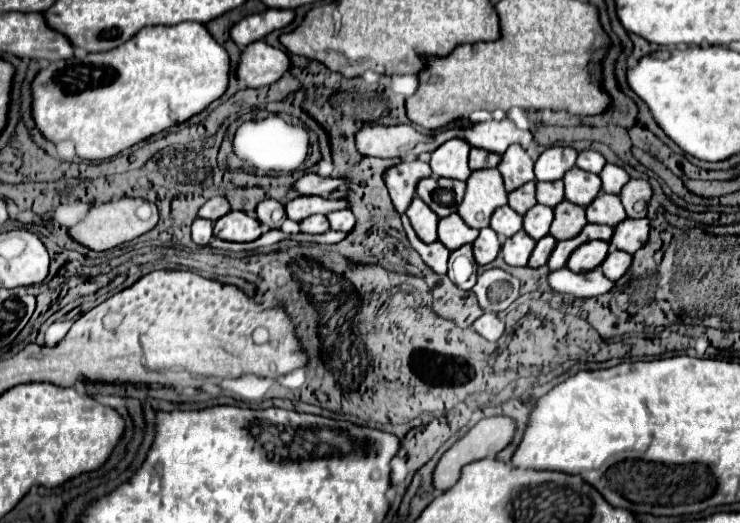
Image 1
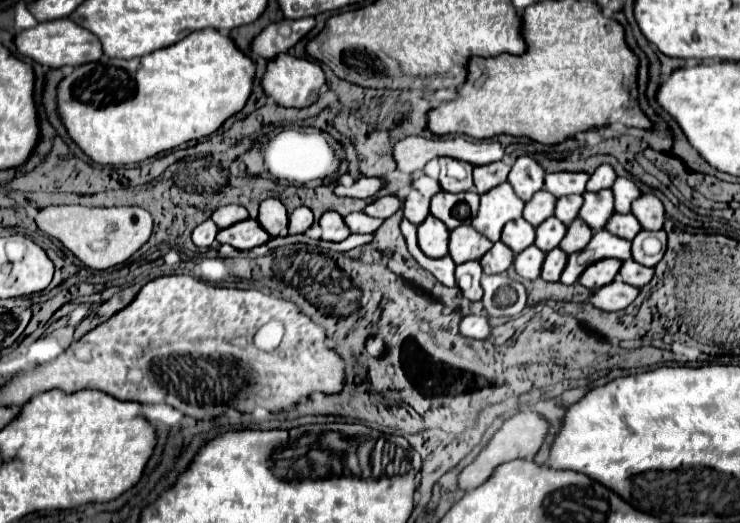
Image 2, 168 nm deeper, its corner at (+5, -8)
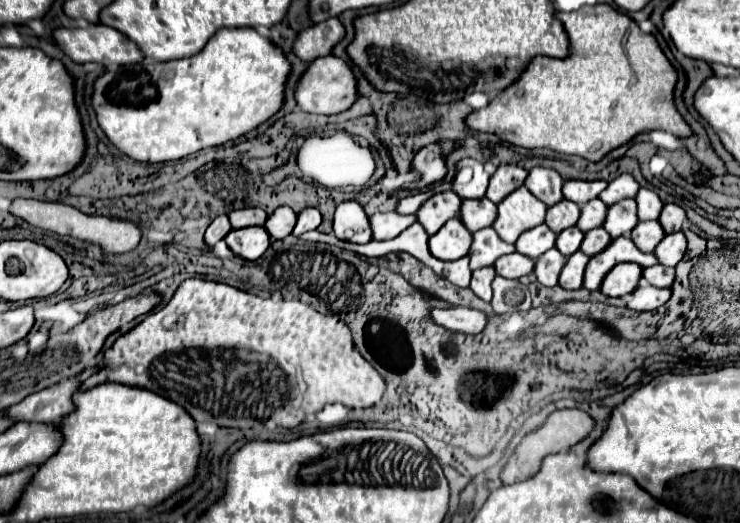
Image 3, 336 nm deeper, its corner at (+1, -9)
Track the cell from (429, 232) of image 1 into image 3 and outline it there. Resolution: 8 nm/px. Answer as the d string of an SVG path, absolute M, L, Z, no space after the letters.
M451 219L441 227L441 231L429 237L429 251L441 261L457 261L469 253L471 243L473 235L467 231L463 221Z

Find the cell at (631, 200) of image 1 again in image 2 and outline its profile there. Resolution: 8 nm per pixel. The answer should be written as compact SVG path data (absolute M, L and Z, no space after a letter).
M641 194L631 204L631 214L641 222L645 230L661 230L665 216L663 216L663 204L653 194Z

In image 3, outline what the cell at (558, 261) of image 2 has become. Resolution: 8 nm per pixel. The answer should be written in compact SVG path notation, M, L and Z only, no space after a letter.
M577 251L569 257L569 263L565 263L565 271L561 271L559 285L565 289L581 289L583 287L583 273L589 263L589 255L583 251Z

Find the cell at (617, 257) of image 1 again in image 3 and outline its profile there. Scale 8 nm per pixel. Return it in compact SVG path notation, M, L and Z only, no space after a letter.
M653 265L653 267L643 271L643 277L655 287L671 287L675 281L675 267Z

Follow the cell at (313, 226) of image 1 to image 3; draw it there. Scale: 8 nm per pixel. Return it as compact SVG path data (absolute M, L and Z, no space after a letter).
M345 201L337 205L333 233L351 243L369 243L373 239L369 215L365 213L363 205L357 201Z

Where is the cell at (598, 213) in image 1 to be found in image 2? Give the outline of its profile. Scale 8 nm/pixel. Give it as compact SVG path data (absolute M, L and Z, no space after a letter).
M615 212L607 220L605 230L609 230L615 236L621 236L625 240L633 240L637 230L641 230L641 224L637 222L637 218L633 218L633 214L619 214L619 212Z

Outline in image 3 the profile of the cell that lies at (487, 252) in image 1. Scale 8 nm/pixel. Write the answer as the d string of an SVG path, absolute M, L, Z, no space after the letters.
M521 253L505 255L503 259L497 259L497 263L495 263L497 275L501 275L505 279L521 279L521 277L533 273L533 267L535 267L535 261L529 257L523 257Z

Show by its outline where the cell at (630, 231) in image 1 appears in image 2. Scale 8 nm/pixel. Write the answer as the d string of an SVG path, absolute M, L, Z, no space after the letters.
M641 230L631 240L633 260L643 266L655 266L665 252L665 244L667 244L667 234L663 230L659 230L659 232Z

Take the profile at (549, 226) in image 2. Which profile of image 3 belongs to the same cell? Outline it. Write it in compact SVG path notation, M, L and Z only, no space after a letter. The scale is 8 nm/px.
M569 227L557 235L557 249L569 257L575 251L579 251L583 237L585 237L585 233L581 233L577 227Z

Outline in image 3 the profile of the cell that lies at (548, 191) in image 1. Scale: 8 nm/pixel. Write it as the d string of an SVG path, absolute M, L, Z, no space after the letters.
M593 199L581 207L581 219L577 221L577 227L587 233L591 229L597 229L605 223L607 217L607 207L601 203L601 199Z

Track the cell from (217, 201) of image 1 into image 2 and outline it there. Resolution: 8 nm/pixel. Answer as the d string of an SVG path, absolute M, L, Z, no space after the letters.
M229 204L229 206L221 206L217 208L213 214L211 214L211 220L217 222L219 228L227 228L227 226L233 226L235 222L241 222L249 218L247 210L243 206L235 206L235 204Z

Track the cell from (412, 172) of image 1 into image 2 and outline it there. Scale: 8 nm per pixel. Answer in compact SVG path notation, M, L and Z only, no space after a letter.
M425 174L415 178L403 202L403 216L413 224L421 224L421 220L425 220L425 216L429 214L429 198L437 194L437 190L441 190L437 180Z

